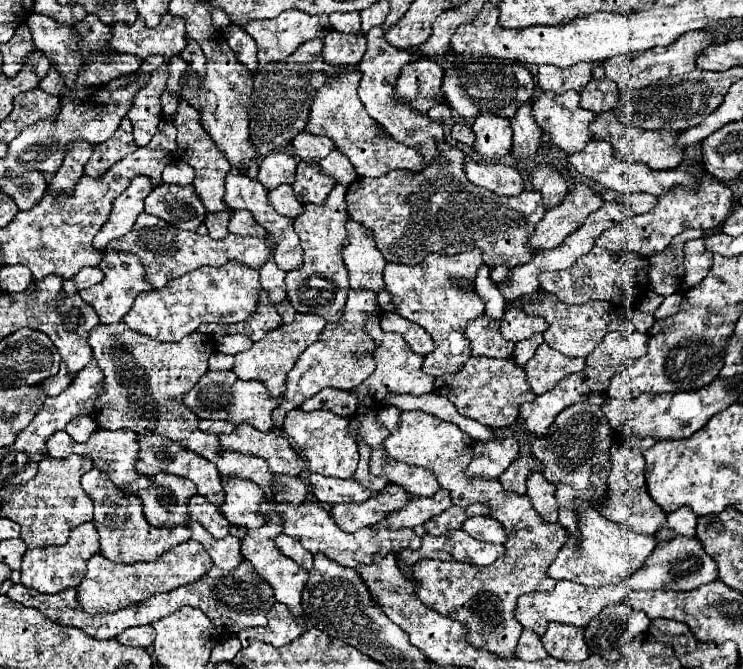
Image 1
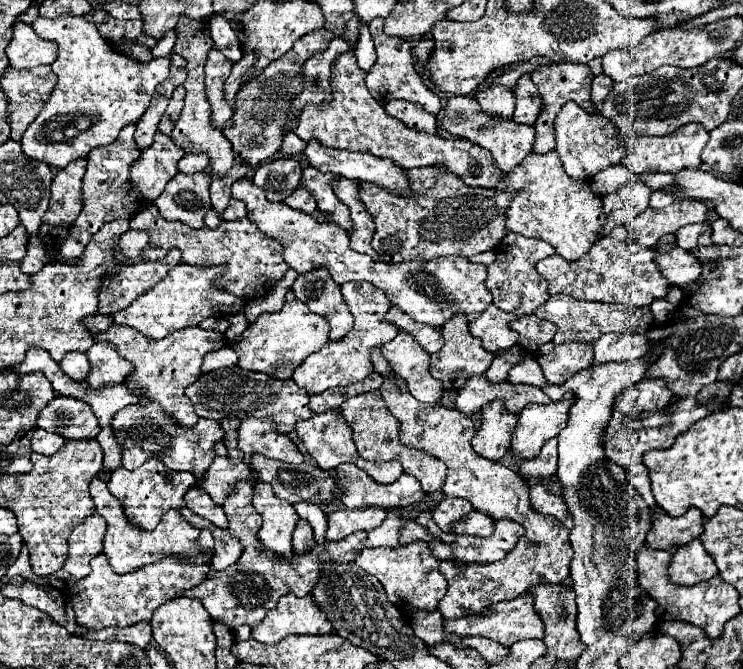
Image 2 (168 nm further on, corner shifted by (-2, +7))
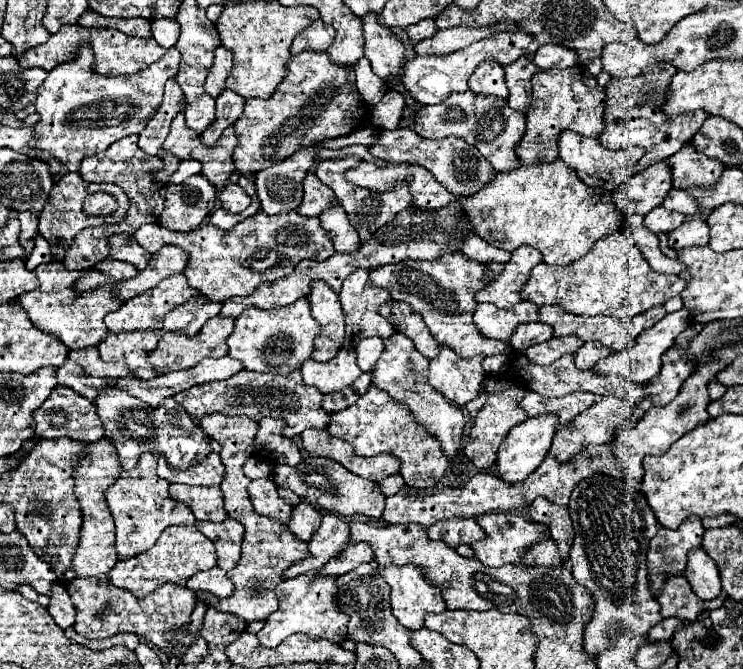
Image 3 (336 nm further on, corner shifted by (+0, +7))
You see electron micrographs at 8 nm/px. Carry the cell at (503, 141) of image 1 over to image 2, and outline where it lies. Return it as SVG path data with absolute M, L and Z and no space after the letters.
M488 84L480 88L474 98L486 114L500 114L504 118L512 118L514 112L514 92L506 90L502 84Z

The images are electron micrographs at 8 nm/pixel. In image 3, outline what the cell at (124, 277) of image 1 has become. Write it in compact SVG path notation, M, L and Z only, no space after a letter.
M166 244L166 246L162 246L160 252L152 254L152 260L148 262L148 266L144 270L138 270L138 274L134 278L116 282L112 296L118 302L126 302L126 300L158 286L166 276L184 272L186 262L188 262L188 254L182 248Z

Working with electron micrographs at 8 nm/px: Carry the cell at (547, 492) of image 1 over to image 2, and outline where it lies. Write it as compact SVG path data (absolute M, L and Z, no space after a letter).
M536 484L530 488L530 508L540 514L550 514L558 518L568 530L572 530L572 516L560 496L554 496L548 492L546 486Z

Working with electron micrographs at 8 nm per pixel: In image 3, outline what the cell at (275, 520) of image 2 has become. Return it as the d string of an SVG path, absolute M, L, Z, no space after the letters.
M270 478L252 480L248 486L248 494L252 500L252 506L258 514L268 516L272 520L278 520L280 524L286 524L292 516L292 506L286 504L276 490L276 484Z

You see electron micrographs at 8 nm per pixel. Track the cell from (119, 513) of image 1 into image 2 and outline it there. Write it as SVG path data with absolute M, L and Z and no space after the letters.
M94 478L90 482L90 496L94 500L96 512L108 522L108 532L106 532L106 538L104 538L104 554L108 556L108 562L110 562L110 566L116 574L136 572L136 568L144 568L144 566L154 564L154 562L158 562L162 558L168 558L168 556L190 558L198 564L206 564L206 562L212 560L214 548L200 548L198 546L200 530L192 528L178 510L168 510L164 514L164 518L160 520L160 526L154 532L146 532L146 530L140 530L140 528L128 524L128 518L124 516L120 502L108 492L108 488L102 480Z

